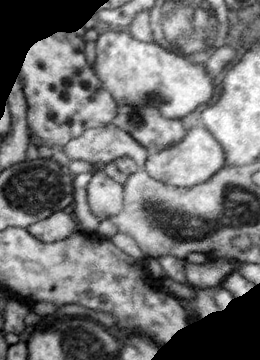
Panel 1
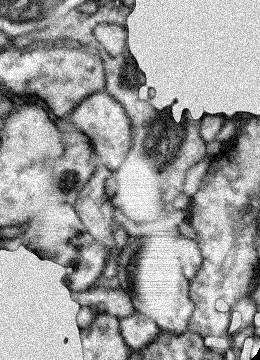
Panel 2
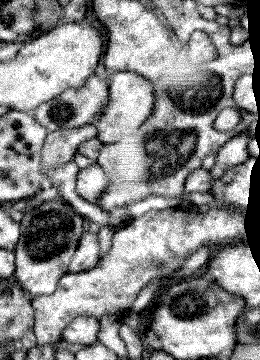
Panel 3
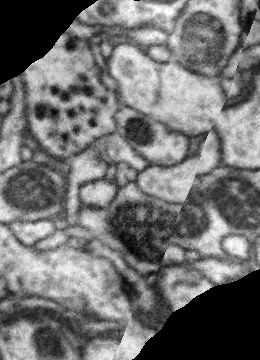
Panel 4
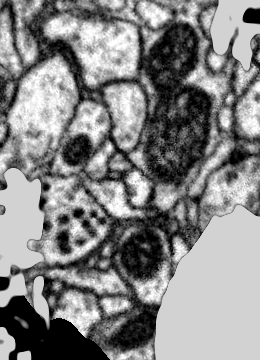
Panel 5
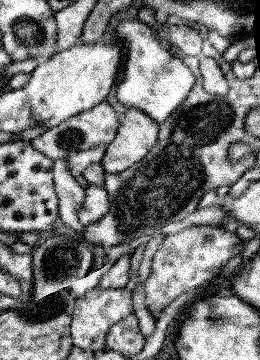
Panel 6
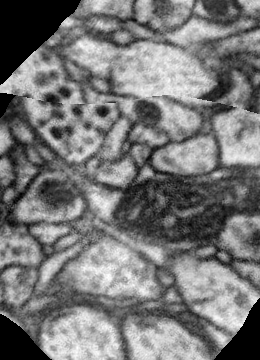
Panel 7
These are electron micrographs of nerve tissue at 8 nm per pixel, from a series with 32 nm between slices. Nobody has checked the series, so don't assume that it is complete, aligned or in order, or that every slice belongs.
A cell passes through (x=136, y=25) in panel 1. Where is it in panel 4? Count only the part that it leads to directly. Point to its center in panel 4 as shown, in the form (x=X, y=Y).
(x=162, y=55)

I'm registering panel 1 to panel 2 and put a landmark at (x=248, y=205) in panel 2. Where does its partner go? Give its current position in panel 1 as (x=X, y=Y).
(x=93, y=295)

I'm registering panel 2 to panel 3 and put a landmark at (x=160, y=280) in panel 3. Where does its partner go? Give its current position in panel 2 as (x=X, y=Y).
(x=257, y=220)

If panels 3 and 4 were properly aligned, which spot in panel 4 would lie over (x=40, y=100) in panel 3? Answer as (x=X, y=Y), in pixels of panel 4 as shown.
(x=137, y=108)

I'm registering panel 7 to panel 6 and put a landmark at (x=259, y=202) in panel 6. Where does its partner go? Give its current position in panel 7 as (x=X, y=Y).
(x=205, y=279)

